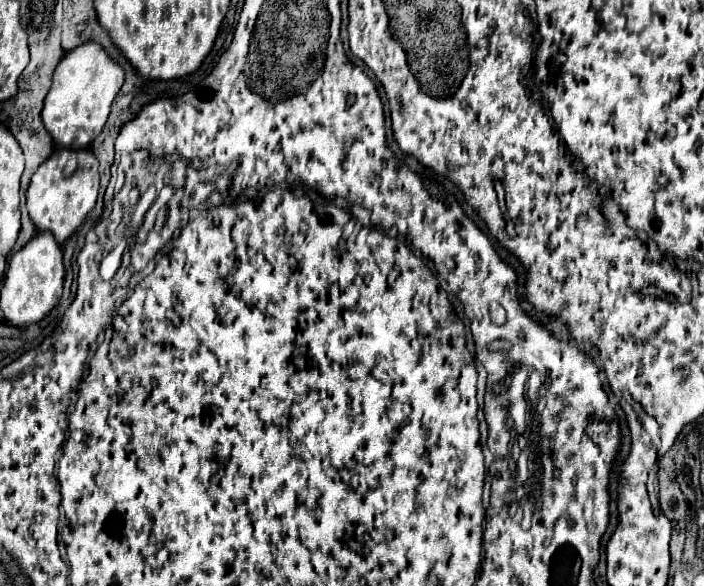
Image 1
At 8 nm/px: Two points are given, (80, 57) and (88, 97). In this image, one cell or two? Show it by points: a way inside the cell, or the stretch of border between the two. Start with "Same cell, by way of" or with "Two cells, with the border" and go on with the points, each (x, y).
Same cell, by way of (85, 94)

